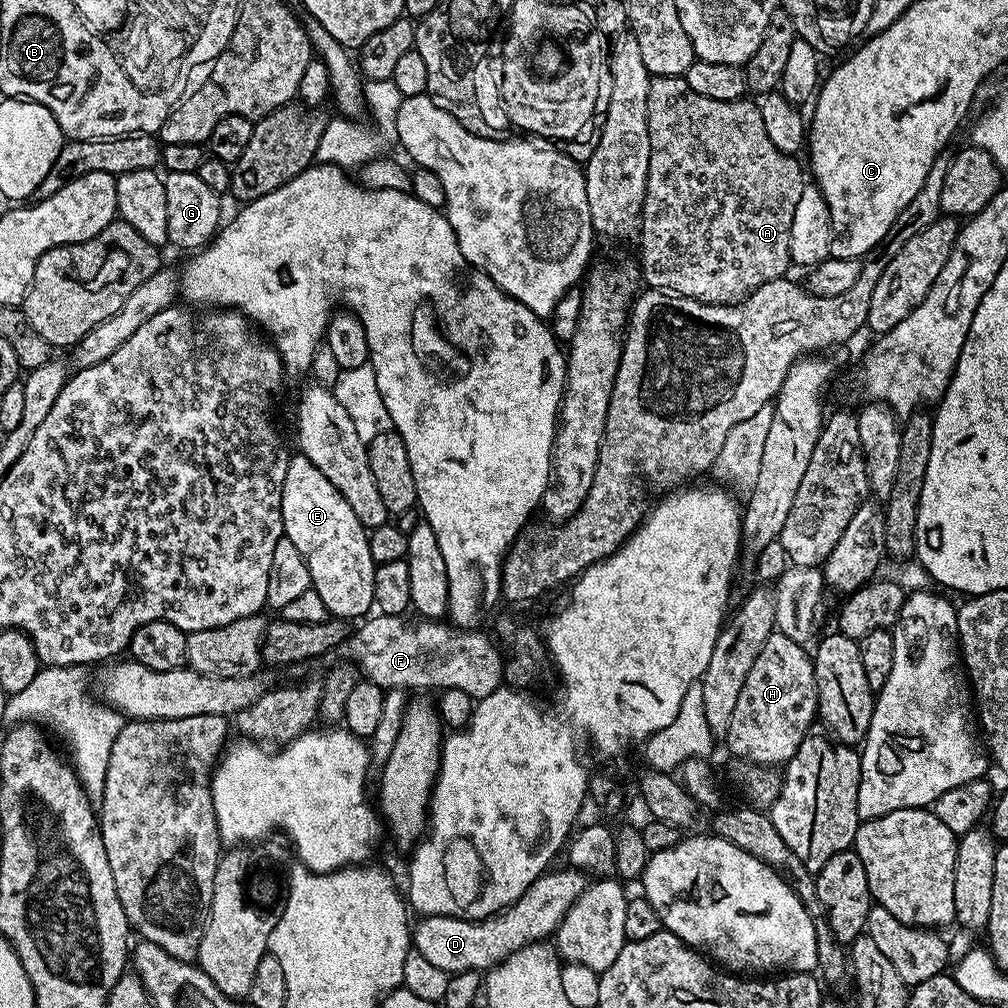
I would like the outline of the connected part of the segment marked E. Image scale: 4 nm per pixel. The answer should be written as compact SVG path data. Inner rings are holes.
M302 454L289 459L286 482L282 482L282 522L284 535L298 546L306 558L306 566L310 566L311 591L326 602L329 617L349 622L355 621L355 616L367 617L374 608L377 566L370 558L368 532L358 522L358 514L350 510L346 498L330 486L326 474Z

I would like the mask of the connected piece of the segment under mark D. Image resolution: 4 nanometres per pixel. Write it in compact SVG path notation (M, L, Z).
M564 866L561 872L549 870L504 911L481 921L459 920L453 916L425 916L417 919L417 924L415 921L410 940L415 951L421 952L430 963L438 966L438 970L446 970L450 974L483 973L502 963L510 954L522 950L522 946L547 941L585 887L586 876L581 869Z

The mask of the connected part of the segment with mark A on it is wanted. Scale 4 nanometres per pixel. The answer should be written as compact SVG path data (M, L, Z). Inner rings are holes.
M652 76L650 82L650 94L648 95L648 133L650 134L650 162L648 163L648 177L646 178L646 190L644 191L644 211L640 214L640 227L638 232L638 241L640 240L640 272L644 275L644 280L649 289L658 292L670 292L677 296L689 296L691 300L701 300L703 304L738 304L744 297L756 292L758 286L762 286L771 280L781 279L785 275L784 272L790 268L792 264L792 256L790 254L790 222L794 222L794 209L798 207L798 198L802 198L802 190L806 183L804 172L800 169L799 159L795 155L788 155L778 150L770 142L770 137L766 134L765 123L762 122L762 114L760 113L759 103L753 102L751 99L731 100L730 102L718 102L714 98L705 98L702 94L697 94L695 90L690 90L690 86L684 80L683 76Z

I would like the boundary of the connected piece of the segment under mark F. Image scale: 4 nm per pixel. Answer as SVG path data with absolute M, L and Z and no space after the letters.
M373 615L365 619L360 629L353 631L346 641L347 659L358 669L365 680L372 680L382 689L453 688L470 694L473 701L482 699L486 694L494 694L505 683L505 657L491 635L483 636L480 630L461 630L446 622L421 619L420 624L407 624L404 616Z

